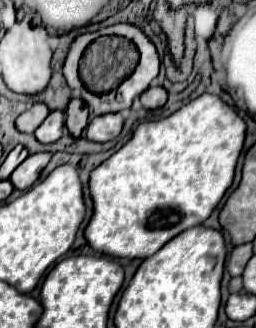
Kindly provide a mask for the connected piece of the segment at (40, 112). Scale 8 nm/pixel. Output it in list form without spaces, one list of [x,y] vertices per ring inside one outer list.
[[[34,103],[30,109],[26,109],[24,113],[18,115],[16,129],[22,131],[22,133],[32,133],[44,121],[44,117],[48,115],[48,111],[50,109],[44,103]]]

